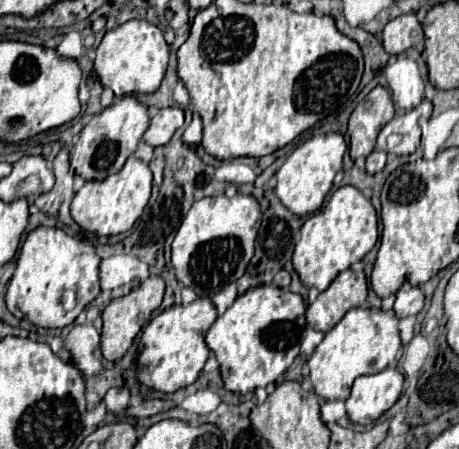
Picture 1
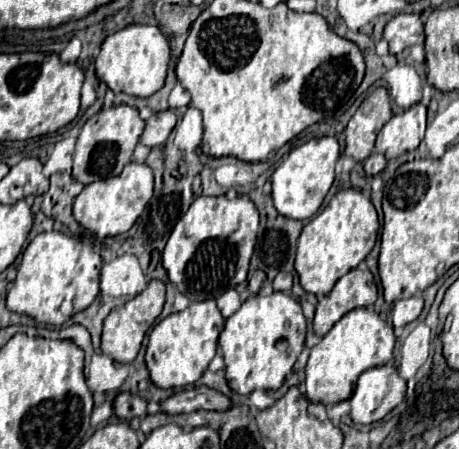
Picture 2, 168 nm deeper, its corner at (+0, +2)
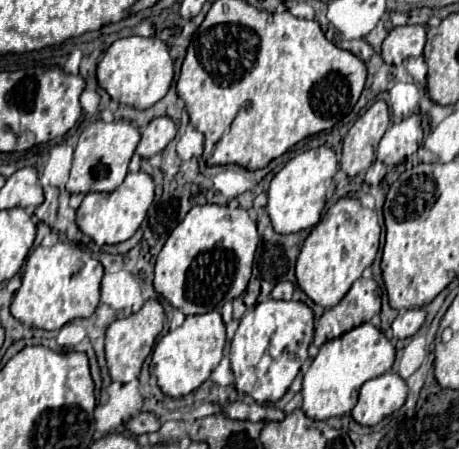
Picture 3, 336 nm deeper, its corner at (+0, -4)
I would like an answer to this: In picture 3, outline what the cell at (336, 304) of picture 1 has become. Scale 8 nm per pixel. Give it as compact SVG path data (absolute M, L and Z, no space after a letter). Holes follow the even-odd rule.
M358 278L346 292L342 302L336 308L326 310L318 320L314 330L314 346L322 346L326 340L336 338L362 322L368 322L378 312L380 312L378 284L374 280Z

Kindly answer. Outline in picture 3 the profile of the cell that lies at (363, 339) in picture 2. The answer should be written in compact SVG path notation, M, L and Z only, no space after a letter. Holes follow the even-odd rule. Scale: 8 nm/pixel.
M372 322L354 326L342 336L328 340L326 344L322 344L318 356L312 360L308 372L304 374L302 382L304 414L312 420L328 420L332 416L342 416L350 412L352 406L356 404L356 394L360 386L368 378L376 378L388 372L392 364L394 364L394 346L382 334L382 330L372 326Z

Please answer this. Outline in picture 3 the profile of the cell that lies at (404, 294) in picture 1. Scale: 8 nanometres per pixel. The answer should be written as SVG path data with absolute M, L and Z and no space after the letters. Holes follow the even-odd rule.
M410 308L410 310L402 310L396 320L392 322L392 332L394 338L410 338L412 334L418 332L418 328L424 324L426 312L424 308Z

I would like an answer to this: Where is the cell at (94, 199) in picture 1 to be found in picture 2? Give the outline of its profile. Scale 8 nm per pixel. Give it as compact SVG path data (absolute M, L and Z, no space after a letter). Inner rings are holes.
M130 162L120 176L98 180L84 186L84 190L74 200L74 218L78 220L80 226L88 228L100 238L124 234L134 226L138 216L146 208L148 200L152 198L152 190L154 190L152 170L146 164Z

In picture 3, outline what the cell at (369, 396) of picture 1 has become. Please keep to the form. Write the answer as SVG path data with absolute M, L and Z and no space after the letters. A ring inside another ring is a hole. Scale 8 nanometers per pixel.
M386 372L362 384L358 402L352 410L352 418L362 426L376 426L380 420L396 412L408 396L406 382L394 374Z

